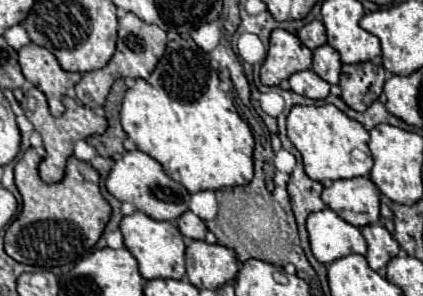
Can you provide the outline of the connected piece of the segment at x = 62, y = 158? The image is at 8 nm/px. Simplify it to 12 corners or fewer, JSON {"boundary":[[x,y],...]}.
{"boundary":[[32,86],[20,108],[40,132],[46,158],[40,178],[60,182],[74,144],[104,134],[108,122],[94,110],[64,100],[60,118]]}

